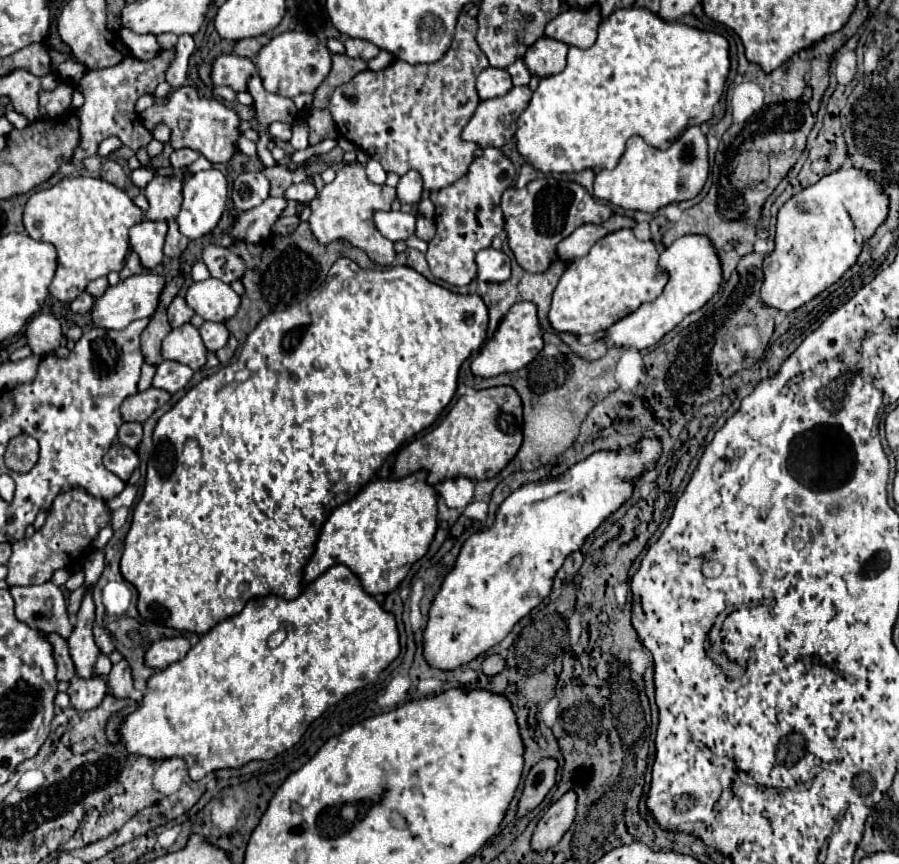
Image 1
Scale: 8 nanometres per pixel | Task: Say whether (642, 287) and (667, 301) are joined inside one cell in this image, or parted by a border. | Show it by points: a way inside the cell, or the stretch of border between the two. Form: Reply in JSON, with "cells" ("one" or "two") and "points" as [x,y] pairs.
{"cells":"two","points":[[607,329],[610,329],[623,317],[634,313],[643,303],[653,302],[661,295],[668,281],[668,273],[660,268],[660,251]]}

